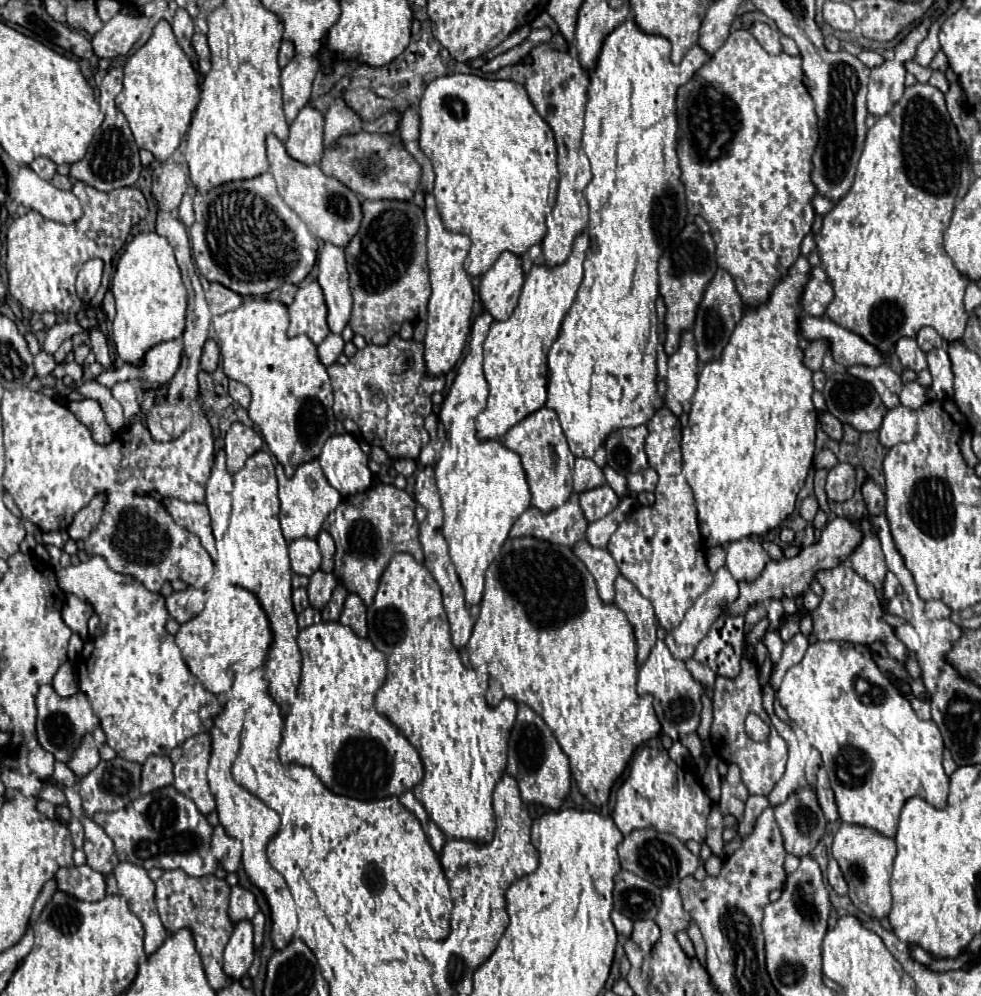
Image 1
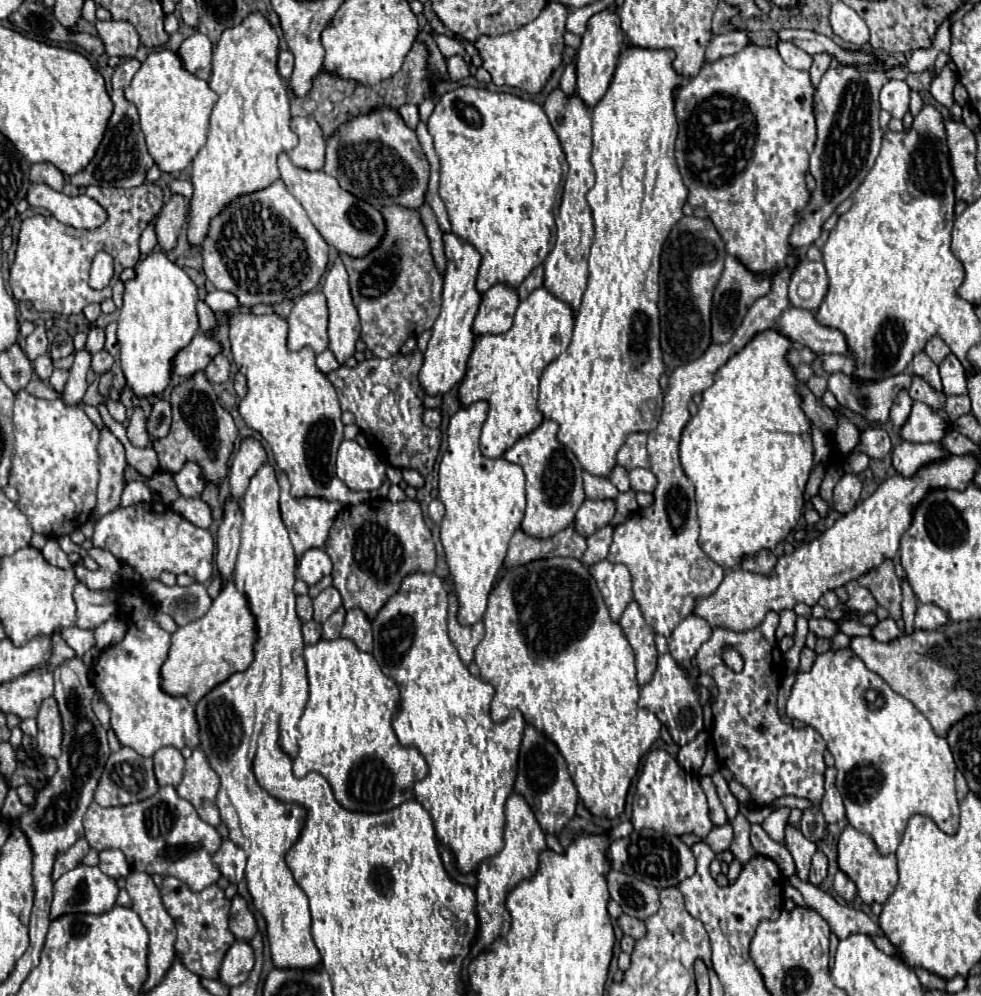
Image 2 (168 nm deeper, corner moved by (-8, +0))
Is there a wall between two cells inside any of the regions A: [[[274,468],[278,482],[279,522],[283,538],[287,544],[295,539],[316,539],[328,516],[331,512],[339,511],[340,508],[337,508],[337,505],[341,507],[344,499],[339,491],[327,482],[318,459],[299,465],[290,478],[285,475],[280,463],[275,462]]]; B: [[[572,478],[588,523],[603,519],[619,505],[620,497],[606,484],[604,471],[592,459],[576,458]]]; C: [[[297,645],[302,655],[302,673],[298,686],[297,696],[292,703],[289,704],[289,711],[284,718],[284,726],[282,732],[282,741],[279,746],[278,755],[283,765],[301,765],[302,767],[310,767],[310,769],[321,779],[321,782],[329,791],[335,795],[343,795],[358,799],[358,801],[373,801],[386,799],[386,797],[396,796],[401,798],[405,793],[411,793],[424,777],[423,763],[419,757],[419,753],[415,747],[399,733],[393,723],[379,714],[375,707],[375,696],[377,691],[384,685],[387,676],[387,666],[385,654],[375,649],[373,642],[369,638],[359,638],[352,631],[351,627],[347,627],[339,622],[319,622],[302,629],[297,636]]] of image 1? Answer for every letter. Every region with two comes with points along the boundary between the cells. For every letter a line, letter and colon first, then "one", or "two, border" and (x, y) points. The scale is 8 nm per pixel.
A: one
B: two, border (605, 484), (591, 488), (578, 494)
C: one

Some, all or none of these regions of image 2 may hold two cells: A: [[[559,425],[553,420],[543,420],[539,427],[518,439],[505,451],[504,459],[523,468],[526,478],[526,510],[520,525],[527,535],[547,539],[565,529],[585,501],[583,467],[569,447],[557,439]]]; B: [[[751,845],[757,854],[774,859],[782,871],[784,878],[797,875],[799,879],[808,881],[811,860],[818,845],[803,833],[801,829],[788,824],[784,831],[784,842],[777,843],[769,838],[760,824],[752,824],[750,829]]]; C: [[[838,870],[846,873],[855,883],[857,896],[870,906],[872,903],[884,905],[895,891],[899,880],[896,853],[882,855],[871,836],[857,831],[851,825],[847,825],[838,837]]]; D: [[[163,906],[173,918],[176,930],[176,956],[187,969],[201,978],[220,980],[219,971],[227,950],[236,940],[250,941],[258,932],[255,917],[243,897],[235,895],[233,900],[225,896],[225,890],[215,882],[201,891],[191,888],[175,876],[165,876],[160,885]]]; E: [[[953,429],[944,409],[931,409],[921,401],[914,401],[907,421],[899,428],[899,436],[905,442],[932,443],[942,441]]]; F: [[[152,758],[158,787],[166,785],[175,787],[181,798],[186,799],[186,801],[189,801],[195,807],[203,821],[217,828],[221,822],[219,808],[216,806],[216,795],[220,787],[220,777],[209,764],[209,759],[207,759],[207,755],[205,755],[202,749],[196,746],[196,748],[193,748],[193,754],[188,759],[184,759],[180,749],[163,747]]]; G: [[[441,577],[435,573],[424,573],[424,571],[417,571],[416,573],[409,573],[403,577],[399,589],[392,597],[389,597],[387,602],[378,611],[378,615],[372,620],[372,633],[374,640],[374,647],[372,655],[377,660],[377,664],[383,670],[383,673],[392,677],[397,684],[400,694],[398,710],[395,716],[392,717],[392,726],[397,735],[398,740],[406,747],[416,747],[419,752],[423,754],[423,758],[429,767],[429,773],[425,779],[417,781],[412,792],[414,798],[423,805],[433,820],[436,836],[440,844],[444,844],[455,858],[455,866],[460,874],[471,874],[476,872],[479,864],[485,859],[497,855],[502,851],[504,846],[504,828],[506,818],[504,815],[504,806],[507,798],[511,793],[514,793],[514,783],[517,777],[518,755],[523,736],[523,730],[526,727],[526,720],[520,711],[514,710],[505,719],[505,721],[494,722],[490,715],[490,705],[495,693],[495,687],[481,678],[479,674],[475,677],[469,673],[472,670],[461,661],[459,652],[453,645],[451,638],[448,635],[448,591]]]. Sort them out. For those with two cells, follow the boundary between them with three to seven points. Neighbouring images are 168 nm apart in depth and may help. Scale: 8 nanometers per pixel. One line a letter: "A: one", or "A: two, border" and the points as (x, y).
A: one
B: two, border (784, 842), (784, 846), (794, 860), (796, 873)
C: one
D: two, border (231, 900), (228, 926), (236, 939)
E: one
F: two, border (184, 759), (182, 779), (176, 788)
G: one

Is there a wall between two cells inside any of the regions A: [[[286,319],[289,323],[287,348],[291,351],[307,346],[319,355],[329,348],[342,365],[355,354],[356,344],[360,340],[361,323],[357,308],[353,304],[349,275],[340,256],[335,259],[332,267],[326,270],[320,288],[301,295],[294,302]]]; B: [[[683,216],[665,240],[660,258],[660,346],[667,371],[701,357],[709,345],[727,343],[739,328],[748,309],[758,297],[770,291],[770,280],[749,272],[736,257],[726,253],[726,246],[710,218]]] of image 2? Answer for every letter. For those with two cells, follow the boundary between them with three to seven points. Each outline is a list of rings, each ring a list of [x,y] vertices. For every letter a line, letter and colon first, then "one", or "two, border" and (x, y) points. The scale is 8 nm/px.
A: two, border (320, 287), (326, 299), (328, 313), (328, 347)
B: two, border (727, 254), (711, 299), (709, 334), (712, 343)

